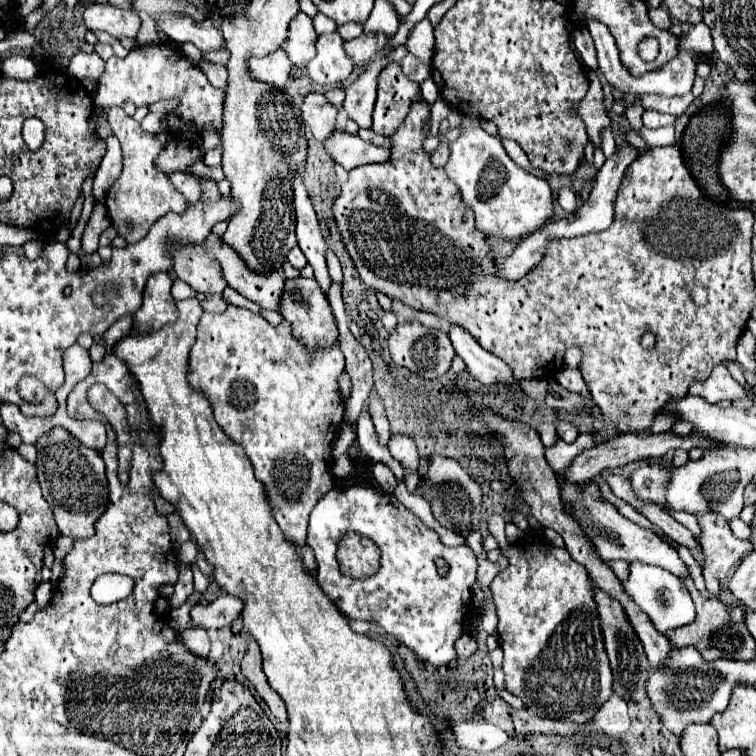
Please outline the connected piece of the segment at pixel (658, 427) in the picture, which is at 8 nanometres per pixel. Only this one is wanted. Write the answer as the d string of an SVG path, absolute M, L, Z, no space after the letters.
M655 416L655 422L651 426L651 434L659 434L659 432L667 432L671 430L675 424L673 424L673 418L661 418L661 416Z

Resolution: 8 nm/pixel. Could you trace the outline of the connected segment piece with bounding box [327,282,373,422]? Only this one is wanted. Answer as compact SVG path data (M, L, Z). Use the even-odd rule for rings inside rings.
M333 282L329 292L327 292L329 304L333 308L337 326L339 326L339 344L341 344L341 352L345 354L347 366L345 372L351 376L351 396L345 402L345 422L355 422L359 418L359 412L363 410L363 406L367 406L367 398L369 392L373 388L373 368L371 368L371 360L365 352L365 348L353 338L351 330L349 330L349 318L345 314L345 306L343 306L342 283Z

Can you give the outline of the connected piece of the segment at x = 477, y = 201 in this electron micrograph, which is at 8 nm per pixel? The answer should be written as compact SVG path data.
M463 116L461 136L449 142L449 162L445 164L447 176L459 186L463 202L477 216L477 230L495 238L519 238L535 232L553 214L553 192L547 180L537 178L519 168L505 152L501 138L491 136L481 128L481 120L475 116Z

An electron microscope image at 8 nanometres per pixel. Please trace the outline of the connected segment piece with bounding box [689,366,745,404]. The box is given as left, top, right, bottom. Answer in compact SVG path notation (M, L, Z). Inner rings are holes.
M717 366L707 380L695 382L689 388L689 394L705 398L709 404L717 404L717 402L723 402L723 400L743 400L745 398L743 386L739 382L735 382L733 376L729 374L729 370L725 370L723 366Z

